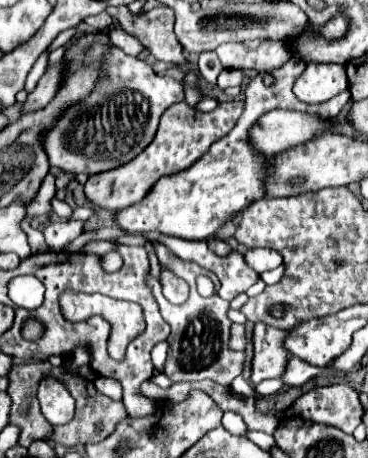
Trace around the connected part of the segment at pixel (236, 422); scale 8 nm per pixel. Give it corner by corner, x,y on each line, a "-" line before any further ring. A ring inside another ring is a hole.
225,412
223,414
223,428
227,432
231,432
233,436
247,436
247,424
243,422
243,418
235,412

